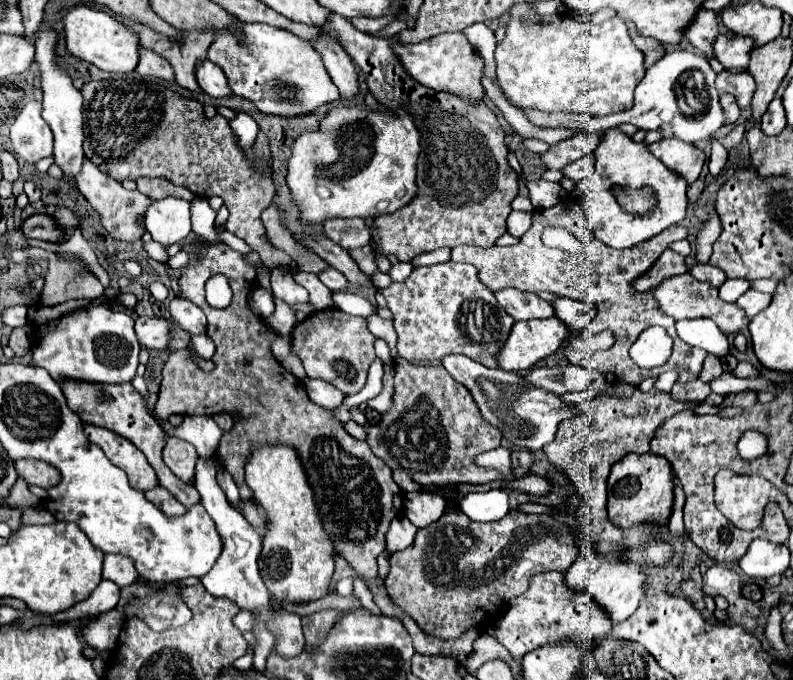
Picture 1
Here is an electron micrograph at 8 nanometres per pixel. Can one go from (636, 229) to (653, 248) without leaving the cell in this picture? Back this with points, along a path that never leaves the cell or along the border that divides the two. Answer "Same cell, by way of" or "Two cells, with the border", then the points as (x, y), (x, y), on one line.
Two cells, with the border (595, 234), (608, 247), (624, 250), (635, 247), (638, 243), (659, 235), (668, 227), (681, 224)

